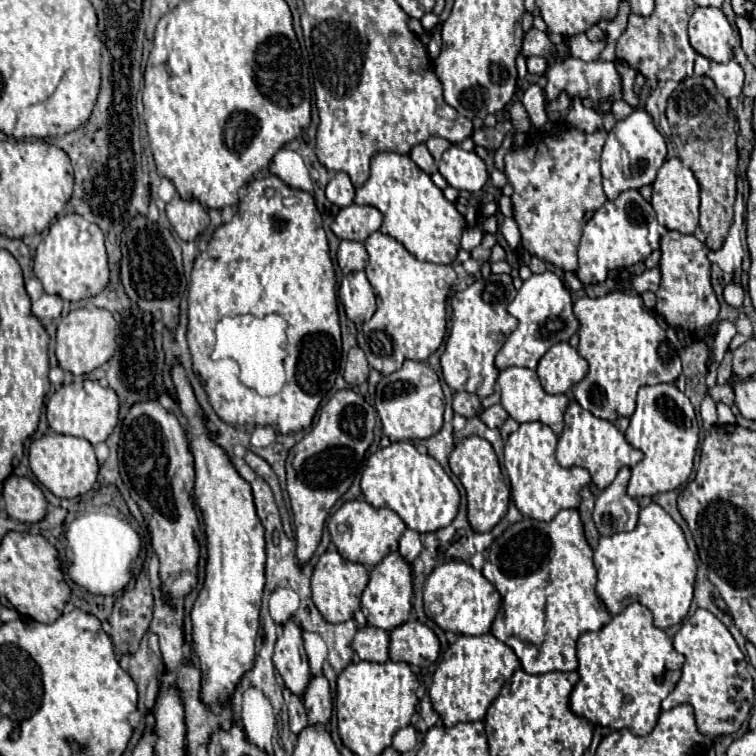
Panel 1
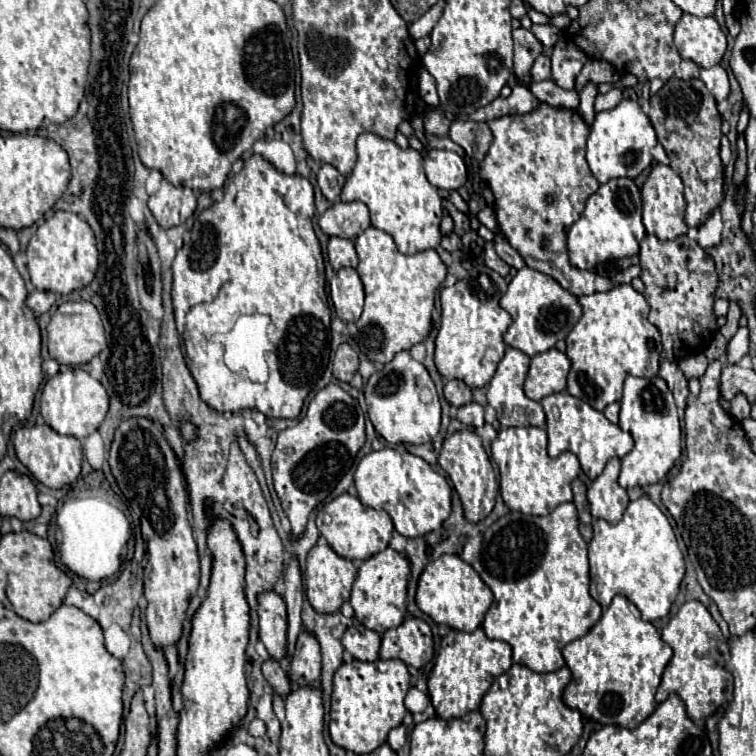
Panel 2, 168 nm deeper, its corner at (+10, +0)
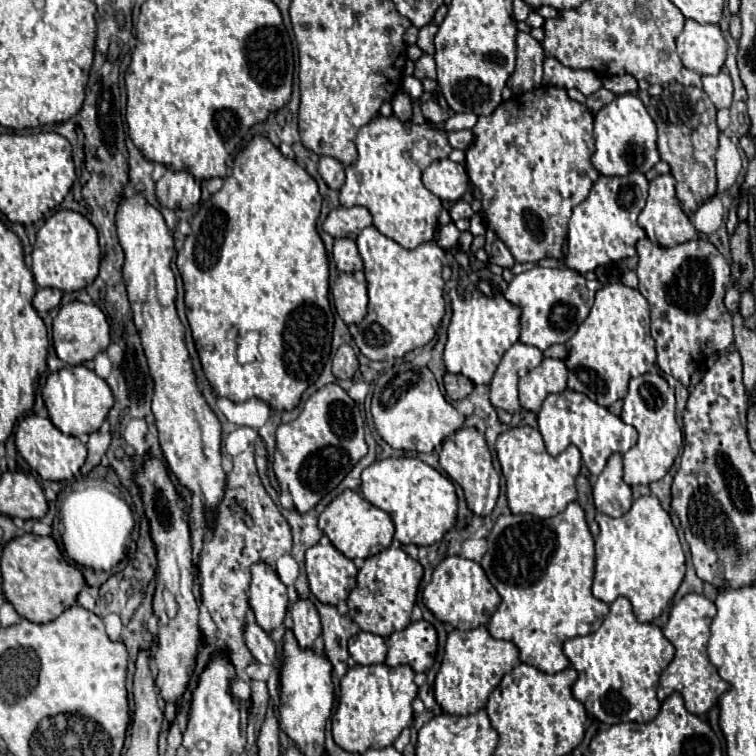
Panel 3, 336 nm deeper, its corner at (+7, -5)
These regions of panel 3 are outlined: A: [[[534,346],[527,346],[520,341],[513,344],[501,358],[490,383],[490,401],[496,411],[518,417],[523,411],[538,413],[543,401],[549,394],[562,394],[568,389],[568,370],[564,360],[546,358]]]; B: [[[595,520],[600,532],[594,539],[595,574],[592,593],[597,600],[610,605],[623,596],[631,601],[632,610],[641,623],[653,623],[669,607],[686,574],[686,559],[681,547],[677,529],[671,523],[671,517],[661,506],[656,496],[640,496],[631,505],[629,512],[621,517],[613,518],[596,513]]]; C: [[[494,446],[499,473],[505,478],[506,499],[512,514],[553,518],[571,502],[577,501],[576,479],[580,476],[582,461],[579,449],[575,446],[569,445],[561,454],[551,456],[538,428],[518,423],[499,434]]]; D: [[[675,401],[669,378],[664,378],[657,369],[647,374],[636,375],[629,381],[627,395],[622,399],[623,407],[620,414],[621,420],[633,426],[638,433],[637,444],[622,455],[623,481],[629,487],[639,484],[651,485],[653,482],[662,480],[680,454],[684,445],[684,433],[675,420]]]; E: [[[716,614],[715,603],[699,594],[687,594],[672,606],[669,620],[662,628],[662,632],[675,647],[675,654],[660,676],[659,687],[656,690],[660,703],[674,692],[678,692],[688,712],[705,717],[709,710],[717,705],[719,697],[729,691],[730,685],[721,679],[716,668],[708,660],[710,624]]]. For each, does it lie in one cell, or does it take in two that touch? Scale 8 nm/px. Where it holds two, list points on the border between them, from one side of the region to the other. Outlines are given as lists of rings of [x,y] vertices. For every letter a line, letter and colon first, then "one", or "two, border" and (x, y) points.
A: two, border (544, 357), (517, 382), (518, 400), (524, 410)
B: one
C: one
D: one
E: one

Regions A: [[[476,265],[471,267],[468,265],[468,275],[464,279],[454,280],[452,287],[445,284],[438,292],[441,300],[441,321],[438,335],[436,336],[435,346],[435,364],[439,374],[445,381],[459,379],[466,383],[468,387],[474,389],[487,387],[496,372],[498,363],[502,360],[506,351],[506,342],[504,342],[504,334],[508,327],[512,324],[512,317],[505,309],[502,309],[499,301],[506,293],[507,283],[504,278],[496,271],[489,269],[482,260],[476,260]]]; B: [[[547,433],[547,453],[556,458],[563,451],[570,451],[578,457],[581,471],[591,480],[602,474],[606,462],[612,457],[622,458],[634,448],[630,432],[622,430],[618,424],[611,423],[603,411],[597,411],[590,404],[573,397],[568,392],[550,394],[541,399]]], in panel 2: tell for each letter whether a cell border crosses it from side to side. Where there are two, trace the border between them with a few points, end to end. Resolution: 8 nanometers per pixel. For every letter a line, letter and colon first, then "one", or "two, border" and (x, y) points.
A: one
B: one

